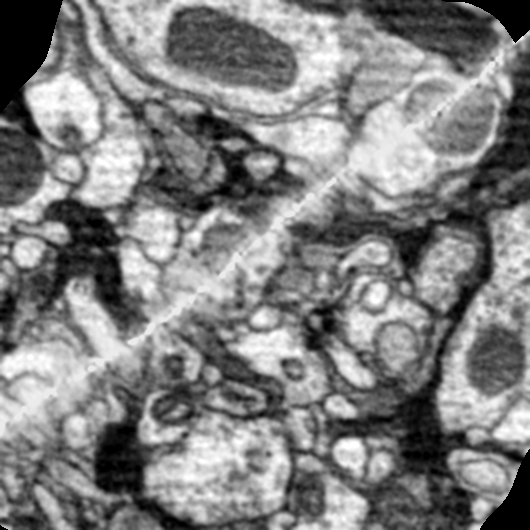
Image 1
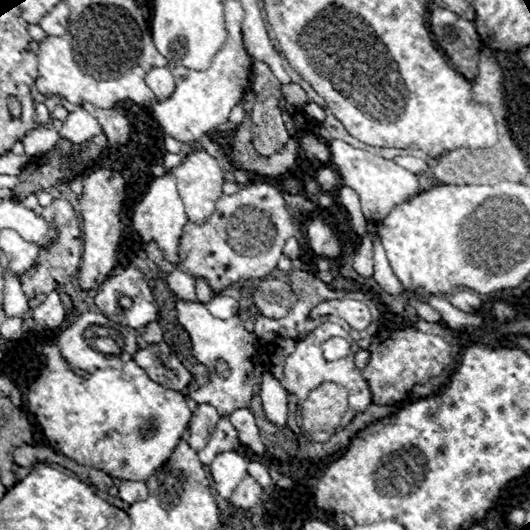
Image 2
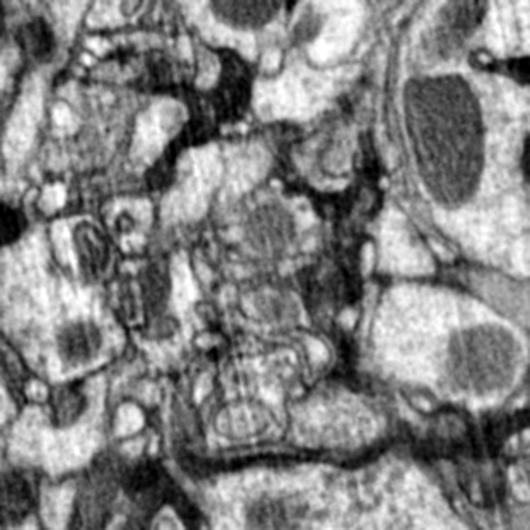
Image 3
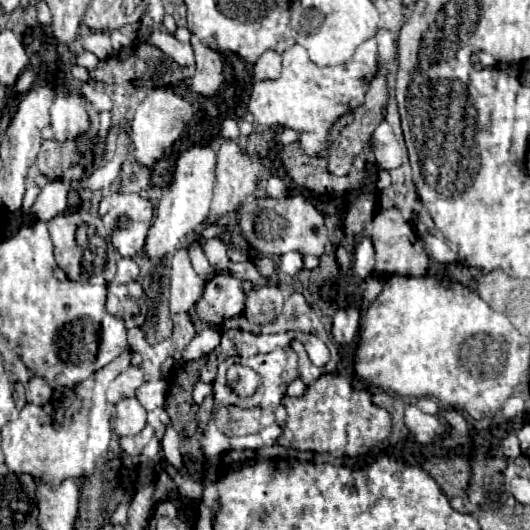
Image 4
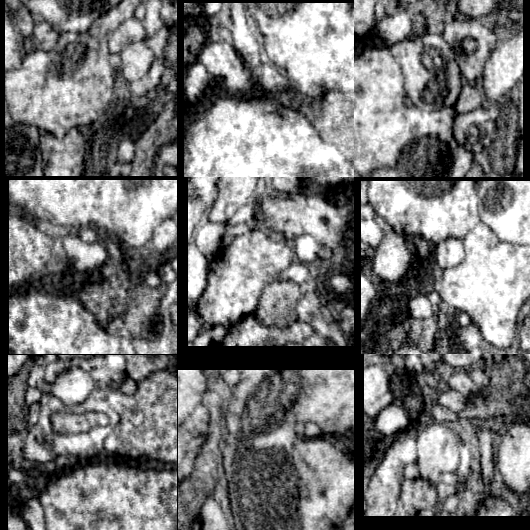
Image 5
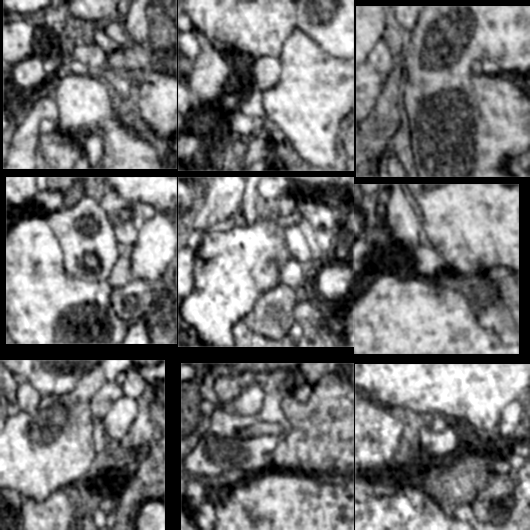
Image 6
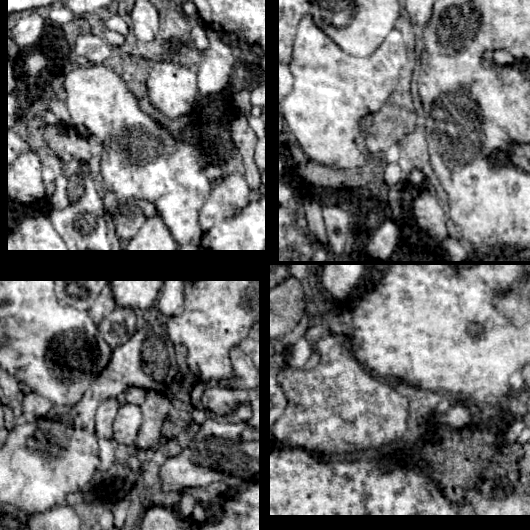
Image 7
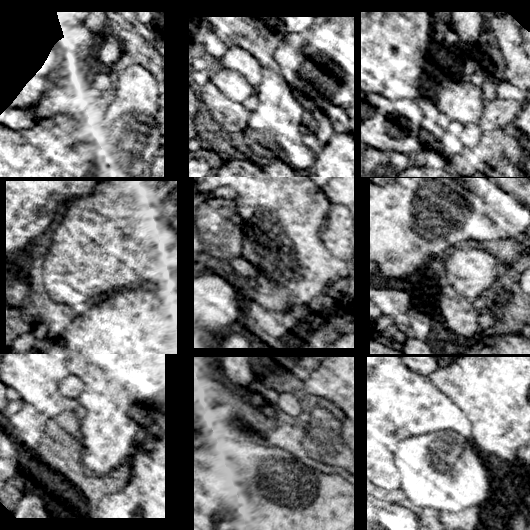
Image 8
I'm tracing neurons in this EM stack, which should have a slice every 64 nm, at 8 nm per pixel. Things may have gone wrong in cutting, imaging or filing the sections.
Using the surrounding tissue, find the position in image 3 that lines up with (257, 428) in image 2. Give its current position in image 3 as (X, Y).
(174, 400)

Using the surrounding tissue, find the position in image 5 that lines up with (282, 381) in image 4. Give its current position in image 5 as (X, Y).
(113, 382)

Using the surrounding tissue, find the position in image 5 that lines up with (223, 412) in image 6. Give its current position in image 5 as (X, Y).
(50, 404)

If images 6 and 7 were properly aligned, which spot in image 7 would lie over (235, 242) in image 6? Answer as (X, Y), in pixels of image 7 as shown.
(242, 233)

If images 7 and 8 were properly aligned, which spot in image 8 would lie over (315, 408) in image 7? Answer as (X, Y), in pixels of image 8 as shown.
(117, 224)

